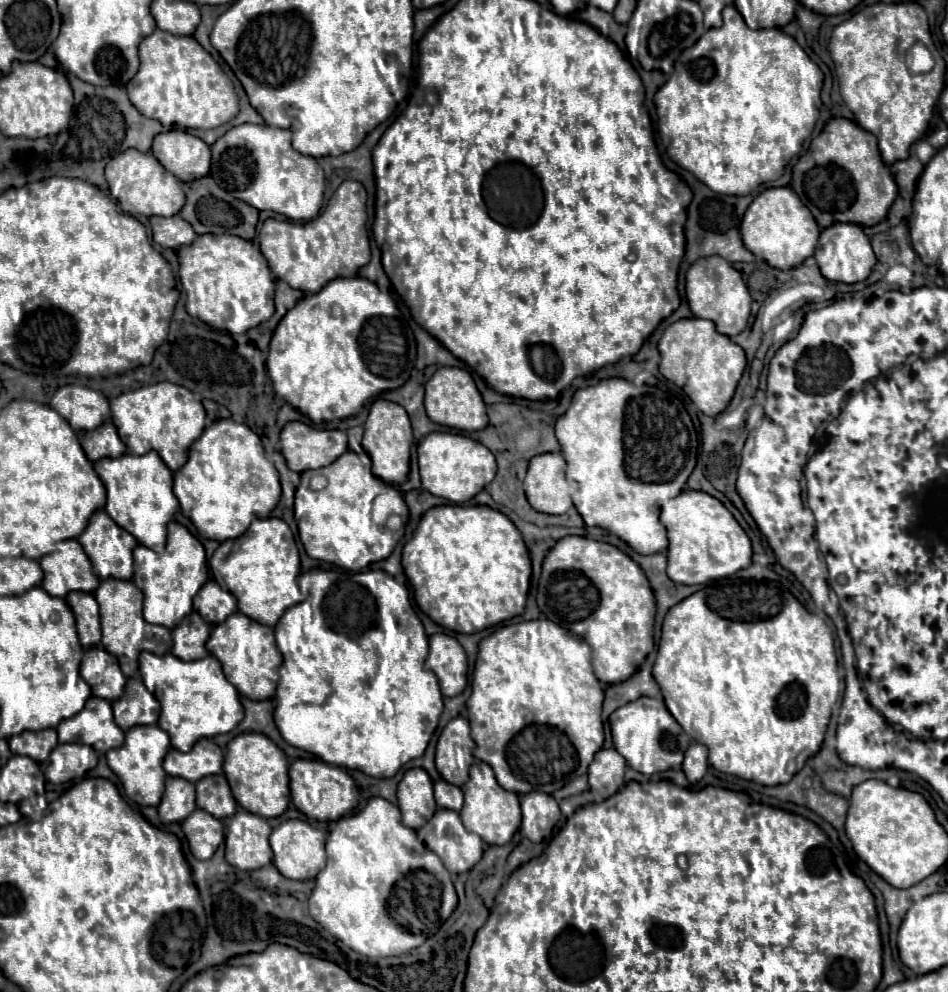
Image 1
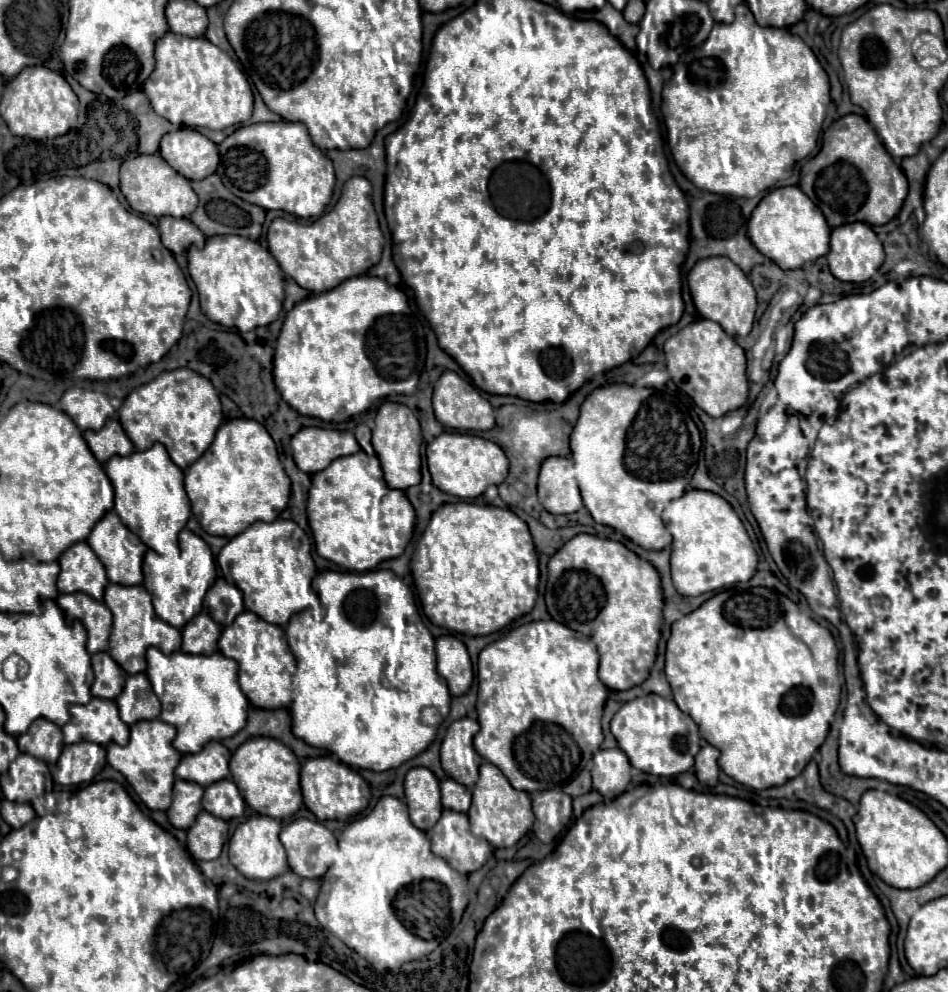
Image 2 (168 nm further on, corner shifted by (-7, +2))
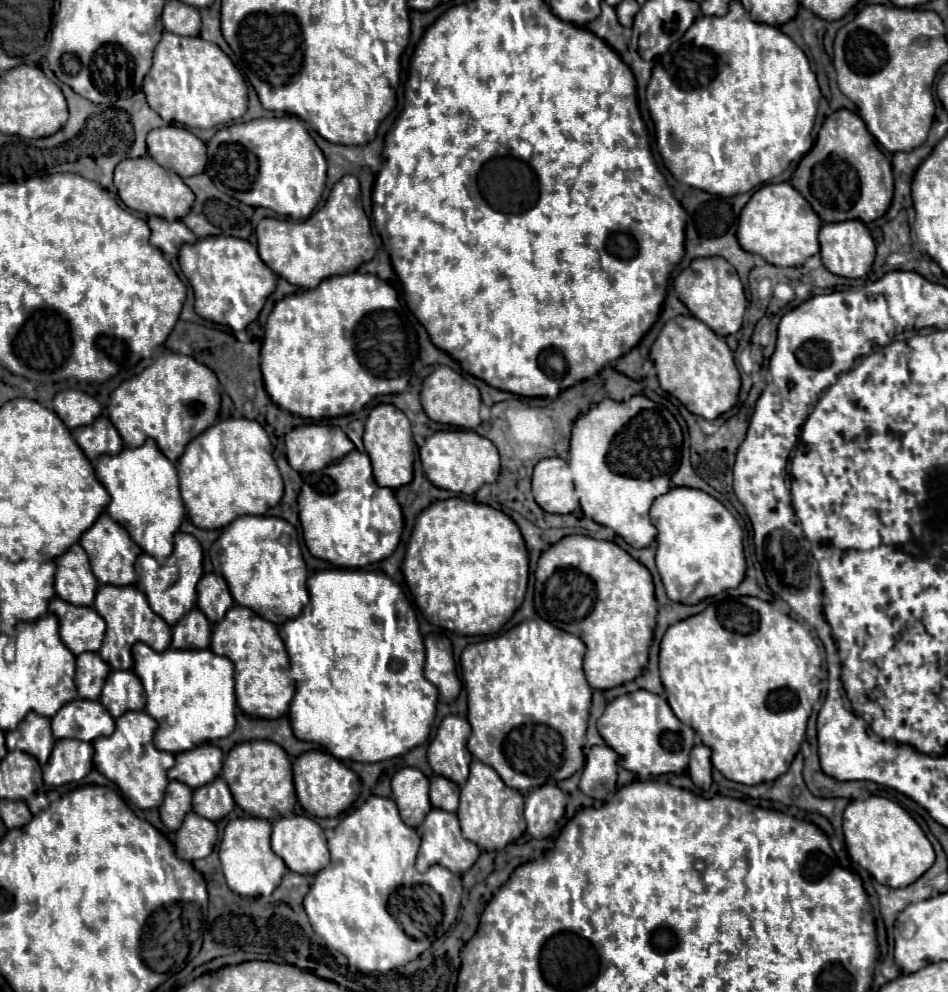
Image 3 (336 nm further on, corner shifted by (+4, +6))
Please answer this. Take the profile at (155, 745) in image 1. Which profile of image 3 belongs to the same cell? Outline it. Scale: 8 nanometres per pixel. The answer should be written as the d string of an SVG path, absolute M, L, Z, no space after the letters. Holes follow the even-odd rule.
M126 712L116 720L116 730L112 736L96 738L94 746L94 766L108 780L118 784L120 792L126 800L142 810L158 808L162 804L168 776L166 772L174 766L174 756L170 752L158 750L154 746L154 732L158 730L158 722L150 718L146 712Z

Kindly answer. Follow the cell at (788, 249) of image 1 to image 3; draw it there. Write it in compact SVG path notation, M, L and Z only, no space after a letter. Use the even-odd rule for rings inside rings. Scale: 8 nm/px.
M788 182L764 184L758 188L748 204L740 212L738 242L744 250L760 254L768 264L774 266L800 266L806 258L818 254L818 230L820 218L812 206L794 190Z

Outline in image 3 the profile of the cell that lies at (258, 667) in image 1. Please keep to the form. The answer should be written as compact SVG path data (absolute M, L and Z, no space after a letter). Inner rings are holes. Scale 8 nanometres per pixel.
M232 606L226 612L226 618L216 624L210 650L234 662L236 702L246 714L258 718L278 718L288 712L294 696L294 680L290 678L290 662L284 642L272 622L260 618L252 610L246 610L244 606Z

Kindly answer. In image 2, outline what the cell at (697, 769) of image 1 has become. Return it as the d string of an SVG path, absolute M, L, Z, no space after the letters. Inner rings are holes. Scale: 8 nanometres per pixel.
M705 744L699 754L697 754L697 762L695 762L695 774L699 778L699 782L703 786L717 786L719 782L719 766L717 766L717 758L719 758L719 750L715 746Z

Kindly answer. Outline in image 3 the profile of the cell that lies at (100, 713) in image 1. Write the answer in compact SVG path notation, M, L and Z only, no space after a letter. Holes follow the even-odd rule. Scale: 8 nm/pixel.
M74 700L58 710L52 718L54 738L76 738L92 742L114 732L114 718L98 700Z

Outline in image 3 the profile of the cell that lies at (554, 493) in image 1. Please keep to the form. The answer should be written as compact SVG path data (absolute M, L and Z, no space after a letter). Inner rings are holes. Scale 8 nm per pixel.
M544 458L536 464L532 474L532 494L544 512L570 514L578 508L578 500L572 498L568 464L562 458Z

